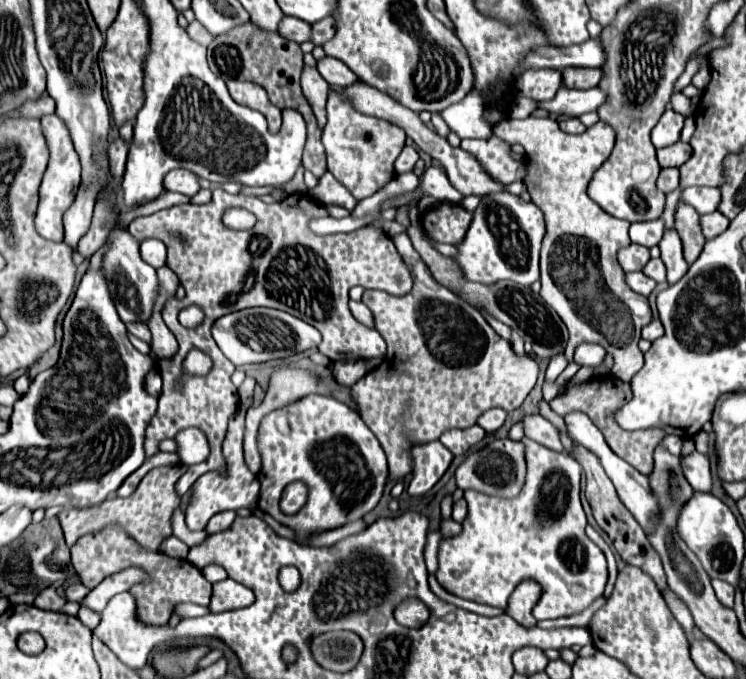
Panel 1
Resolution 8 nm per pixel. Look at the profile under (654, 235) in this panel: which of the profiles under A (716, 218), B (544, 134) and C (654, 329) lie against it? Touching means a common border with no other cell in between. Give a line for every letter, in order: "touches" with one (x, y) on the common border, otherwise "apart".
A: apart
B: touches (628, 233)
C: apart

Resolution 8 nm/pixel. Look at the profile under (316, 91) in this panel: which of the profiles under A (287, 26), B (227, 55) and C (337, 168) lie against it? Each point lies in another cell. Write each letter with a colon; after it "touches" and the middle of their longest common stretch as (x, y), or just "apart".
A: apart
B: touches (307, 99)
C: touches (325, 108)

